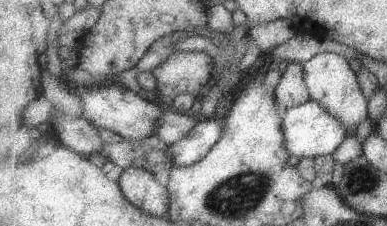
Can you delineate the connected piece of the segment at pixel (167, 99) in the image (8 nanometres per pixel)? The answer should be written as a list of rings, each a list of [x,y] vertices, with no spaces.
[[[177,51],[152,71],[158,80],[162,103],[170,108],[177,95],[190,93],[195,97],[209,89],[213,59],[205,51]]]

